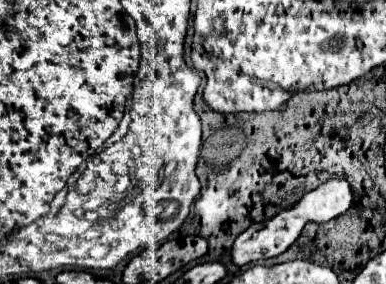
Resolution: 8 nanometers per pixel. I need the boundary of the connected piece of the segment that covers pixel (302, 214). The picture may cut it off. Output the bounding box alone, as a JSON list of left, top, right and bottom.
[232,177,354,265]

